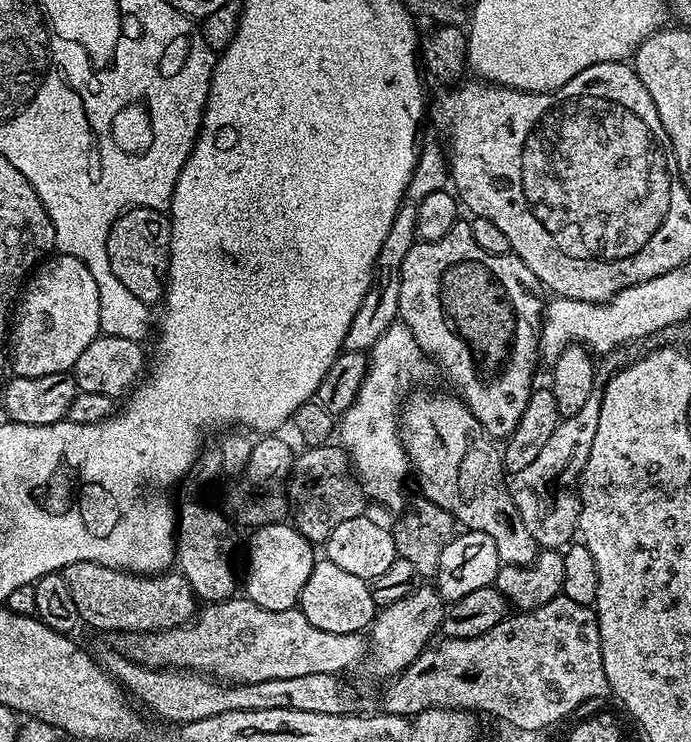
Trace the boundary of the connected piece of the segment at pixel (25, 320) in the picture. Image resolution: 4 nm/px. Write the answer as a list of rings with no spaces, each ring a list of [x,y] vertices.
[[[67,254],[60,255],[45,259],[27,277],[19,293],[20,317],[17,320],[15,317],[10,332],[11,371],[17,376],[68,372],[74,362],[78,362],[78,354],[82,354],[82,350],[86,350],[86,346],[90,346],[90,342],[101,335],[98,285],[81,260]]]

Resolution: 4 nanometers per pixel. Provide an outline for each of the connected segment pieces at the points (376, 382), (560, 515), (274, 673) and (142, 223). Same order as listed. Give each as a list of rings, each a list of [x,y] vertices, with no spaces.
[[[403,322],[391,324],[390,327],[378,338],[378,342],[370,349],[368,356],[368,373],[358,390],[358,398],[346,410],[338,420],[338,444],[348,454],[352,461],[353,469],[361,481],[366,485],[367,491],[372,492],[380,500],[392,500],[400,492],[400,483],[410,476],[408,456],[404,452],[404,445],[400,443],[400,425],[398,417],[402,411],[402,401],[405,399],[404,386],[412,382],[412,376],[416,376],[426,365],[424,352],[418,346],[418,342],[410,334],[410,330]]]
[[[594,394],[586,398],[582,410],[578,410],[578,414],[563,417],[554,434],[550,434],[546,446],[542,446],[538,458],[534,458],[526,470],[515,473],[511,481],[512,497],[518,514],[541,549],[563,549],[577,535],[580,498],[576,487],[590,458],[590,446],[594,446],[599,413],[600,396]]]
[[[247,598],[205,603],[191,622],[179,624],[177,628],[166,628],[163,632],[122,632],[115,640],[115,651],[127,656],[135,664],[144,664],[148,668],[202,672],[205,676],[215,676],[218,680],[233,684],[266,682],[270,678],[299,678],[302,674],[344,674],[347,668],[354,667],[366,656],[366,640],[359,632],[330,634],[326,630],[318,630],[318,626],[314,626],[310,618],[300,612],[299,607],[266,610]]]
[[[130,208],[112,224],[106,242],[110,267],[114,269],[118,282],[146,305],[155,306],[163,301],[171,237],[172,221],[159,208]]]

